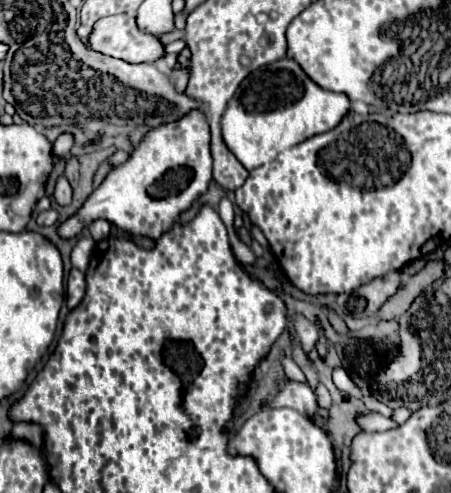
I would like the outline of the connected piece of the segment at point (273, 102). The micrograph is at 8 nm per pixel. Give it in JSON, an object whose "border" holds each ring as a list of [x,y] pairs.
{"border":[[[282,58],[246,76],[222,116],[222,136],[234,156],[248,170],[254,170],[272,162],[280,150],[334,130],[350,108],[352,104],[346,94],[320,88],[292,58]]]}

